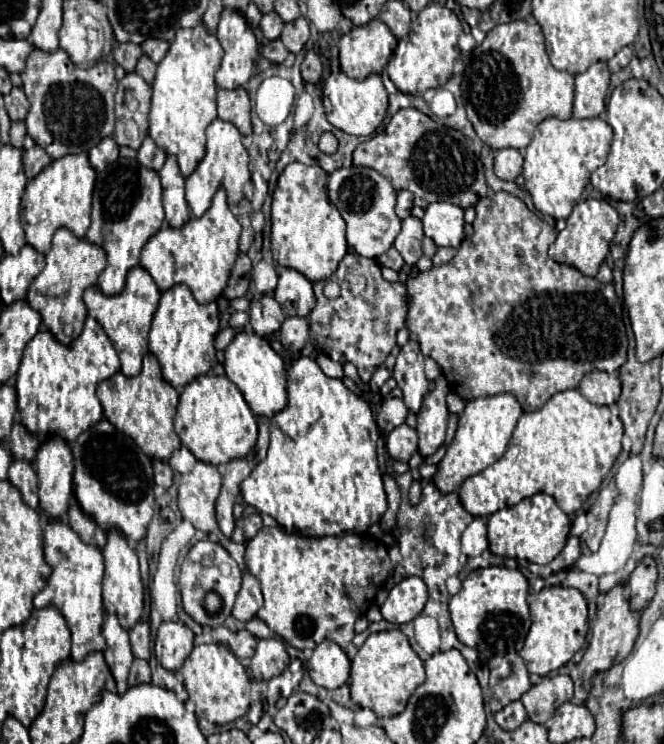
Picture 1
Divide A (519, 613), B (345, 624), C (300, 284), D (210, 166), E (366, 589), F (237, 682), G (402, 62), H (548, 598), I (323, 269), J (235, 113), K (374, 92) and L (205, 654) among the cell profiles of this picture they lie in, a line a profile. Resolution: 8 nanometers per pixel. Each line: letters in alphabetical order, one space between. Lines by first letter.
A
B E
C
D
F L
G
H
I
J
K

